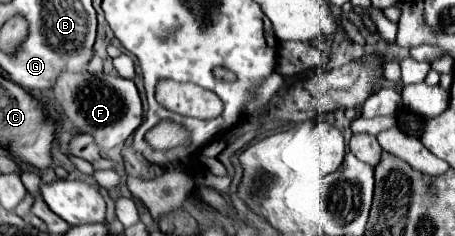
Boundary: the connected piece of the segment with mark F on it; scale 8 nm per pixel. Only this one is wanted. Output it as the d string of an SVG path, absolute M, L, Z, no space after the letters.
M61 72L57 76L55 86L51 88L57 104L63 114L71 120L77 132L91 134L101 152L109 152L115 146L125 144L125 140L135 132L135 128L143 120L143 102L133 84L133 80L125 80L113 74L91 74L83 72Z

